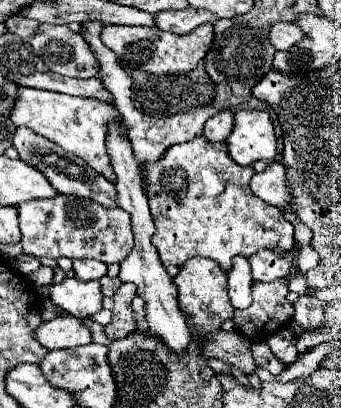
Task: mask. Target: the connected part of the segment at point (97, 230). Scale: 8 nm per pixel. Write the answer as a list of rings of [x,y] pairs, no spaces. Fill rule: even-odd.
[[[64,196],[44,200],[30,200],[18,206],[18,220],[22,232],[24,252],[36,258],[92,258],[104,264],[116,264],[128,258],[134,236],[130,228],[130,216],[122,208],[104,208],[92,200]]]

